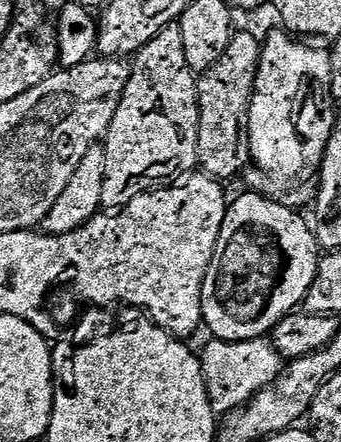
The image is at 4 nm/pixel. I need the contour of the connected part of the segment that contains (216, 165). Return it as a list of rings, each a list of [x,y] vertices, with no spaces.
[[[241,31],[237,36],[234,34],[225,43],[214,62],[200,72],[201,80],[196,80],[197,163],[204,174],[211,175],[218,181],[231,178],[241,167],[243,114],[252,94],[254,77],[257,75],[257,61],[261,54],[263,51],[259,39],[249,31]]]

